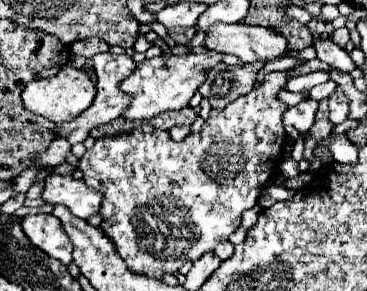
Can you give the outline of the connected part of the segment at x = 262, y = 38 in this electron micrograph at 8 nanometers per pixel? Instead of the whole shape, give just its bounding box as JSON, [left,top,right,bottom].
[204,24,288,62]

